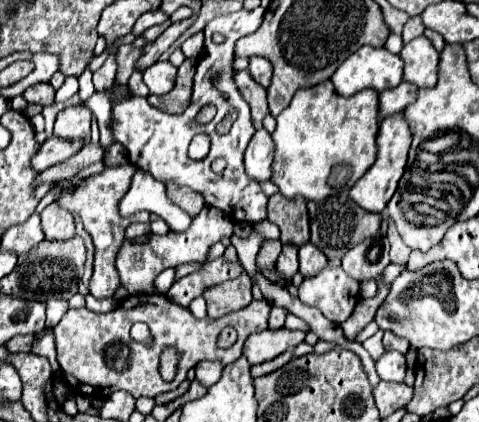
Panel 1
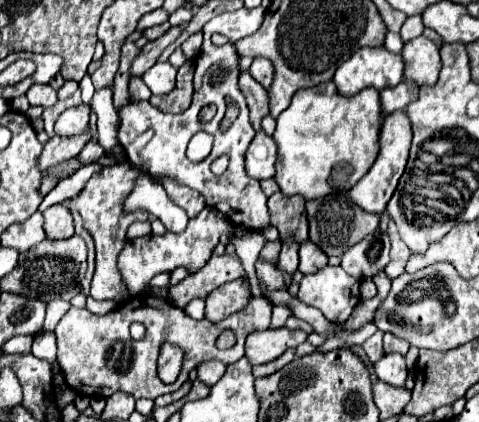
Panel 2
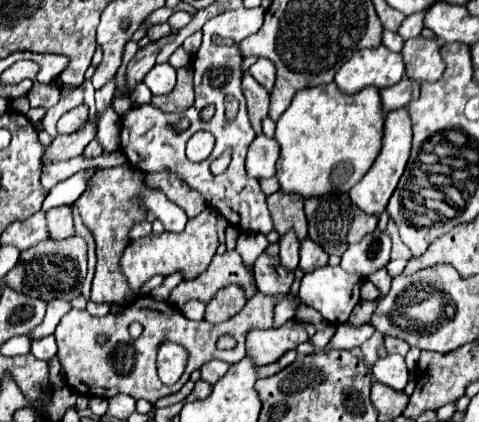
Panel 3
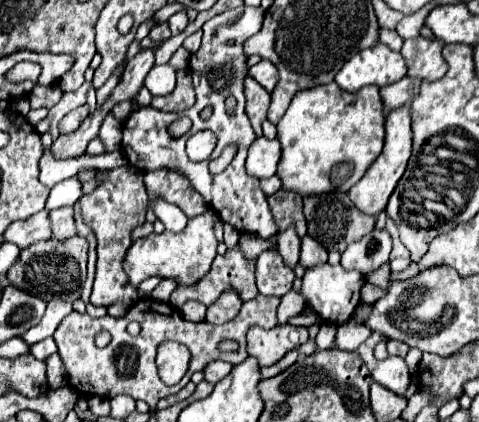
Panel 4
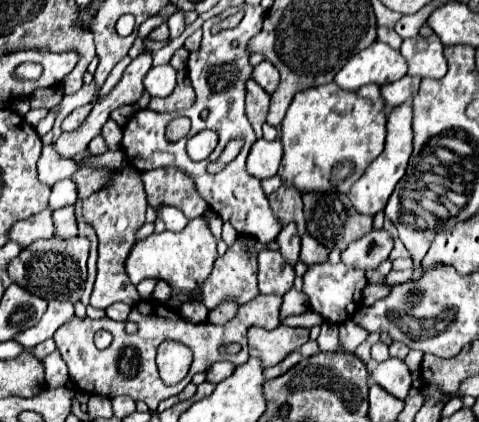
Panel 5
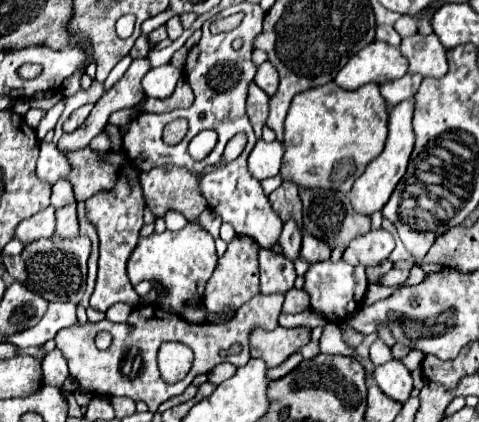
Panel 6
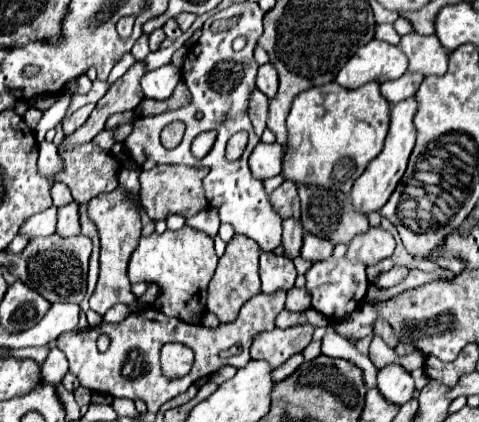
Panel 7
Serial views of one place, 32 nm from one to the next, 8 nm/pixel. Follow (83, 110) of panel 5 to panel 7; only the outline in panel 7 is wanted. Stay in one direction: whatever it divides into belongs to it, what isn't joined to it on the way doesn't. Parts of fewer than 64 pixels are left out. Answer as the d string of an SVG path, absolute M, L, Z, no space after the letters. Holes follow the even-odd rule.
M88 104L88 106L84 106L84 108L80 108L80 110L76 110L76 112L72 112L68 118L64 118L64 122L62 122L62 130L64 130L64 134L68 136L68 134L72 134L74 130L78 130L86 120L88 120L88 116L90 116L90 112L92 112L92 104Z

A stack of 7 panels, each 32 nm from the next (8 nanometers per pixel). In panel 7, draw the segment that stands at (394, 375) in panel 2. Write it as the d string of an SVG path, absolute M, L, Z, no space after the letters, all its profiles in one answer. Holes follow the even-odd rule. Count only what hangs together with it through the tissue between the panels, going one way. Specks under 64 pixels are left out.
M390 364L378 370L378 390L388 402L402 406L414 398L416 386L412 376L402 366Z

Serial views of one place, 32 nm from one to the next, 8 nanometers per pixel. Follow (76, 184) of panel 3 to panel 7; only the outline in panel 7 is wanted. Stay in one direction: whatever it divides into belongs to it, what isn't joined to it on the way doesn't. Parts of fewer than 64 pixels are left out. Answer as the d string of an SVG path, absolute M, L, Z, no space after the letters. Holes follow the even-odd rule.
M60 182L52 184L52 200L54 200L54 206L56 206L56 208L72 202L68 188L64 188L64 184L60 184Z

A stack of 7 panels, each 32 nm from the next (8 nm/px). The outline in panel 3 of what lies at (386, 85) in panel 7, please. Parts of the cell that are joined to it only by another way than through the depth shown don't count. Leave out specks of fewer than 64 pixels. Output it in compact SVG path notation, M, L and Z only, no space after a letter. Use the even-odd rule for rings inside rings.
M404 76L398 84L380 90L380 98L382 98L384 112L392 112L408 106L408 102L414 98L414 80Z

